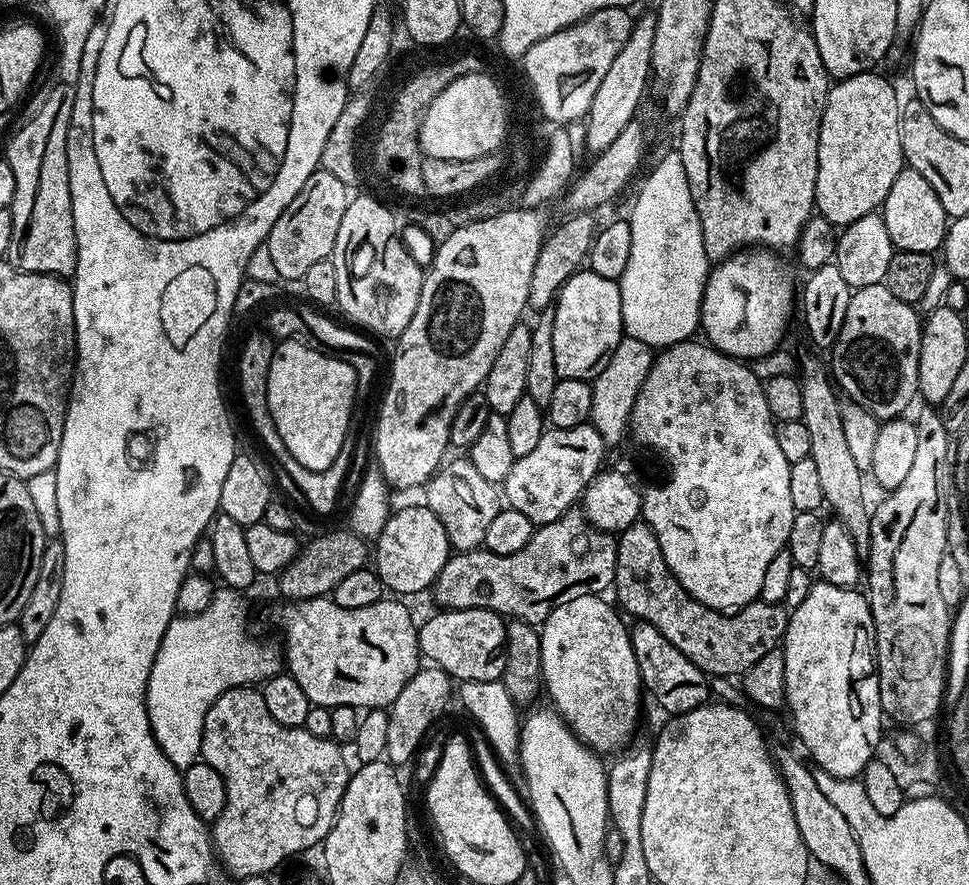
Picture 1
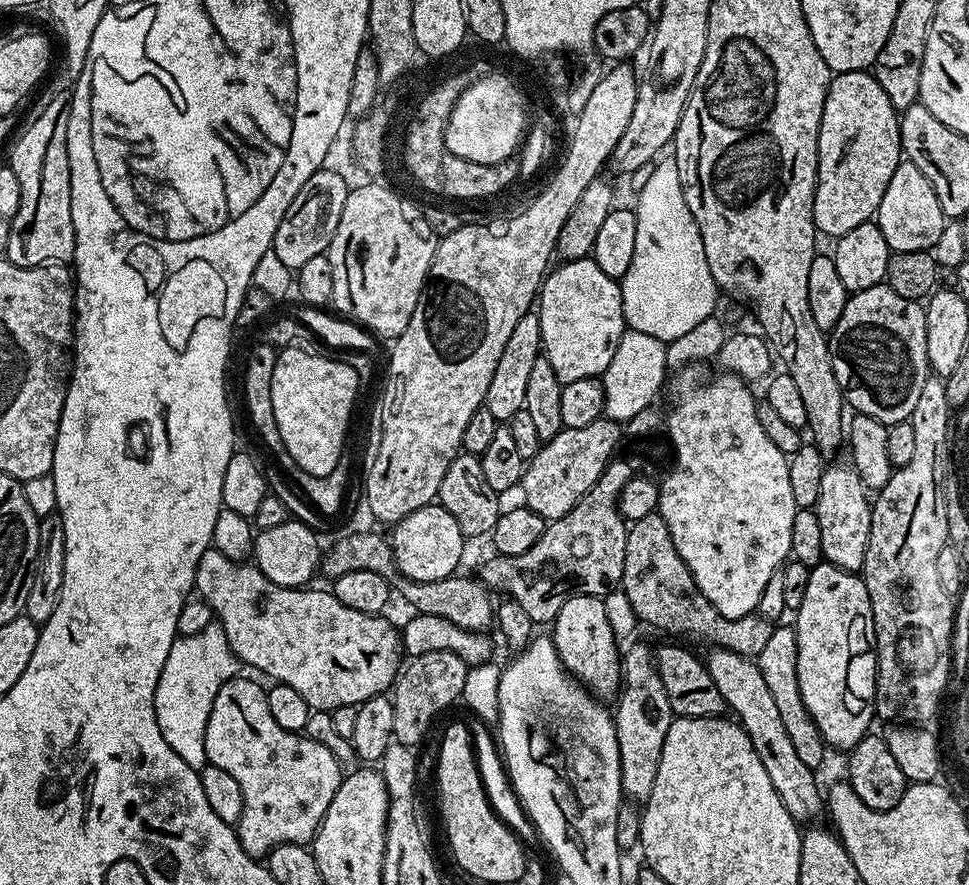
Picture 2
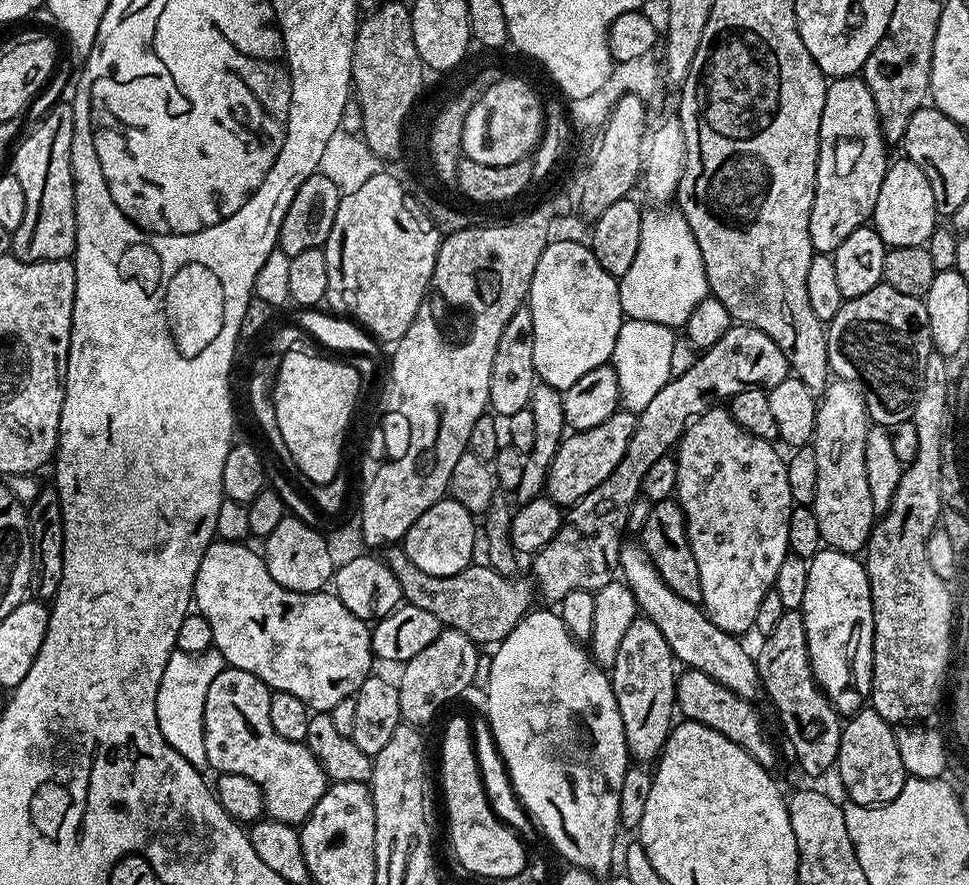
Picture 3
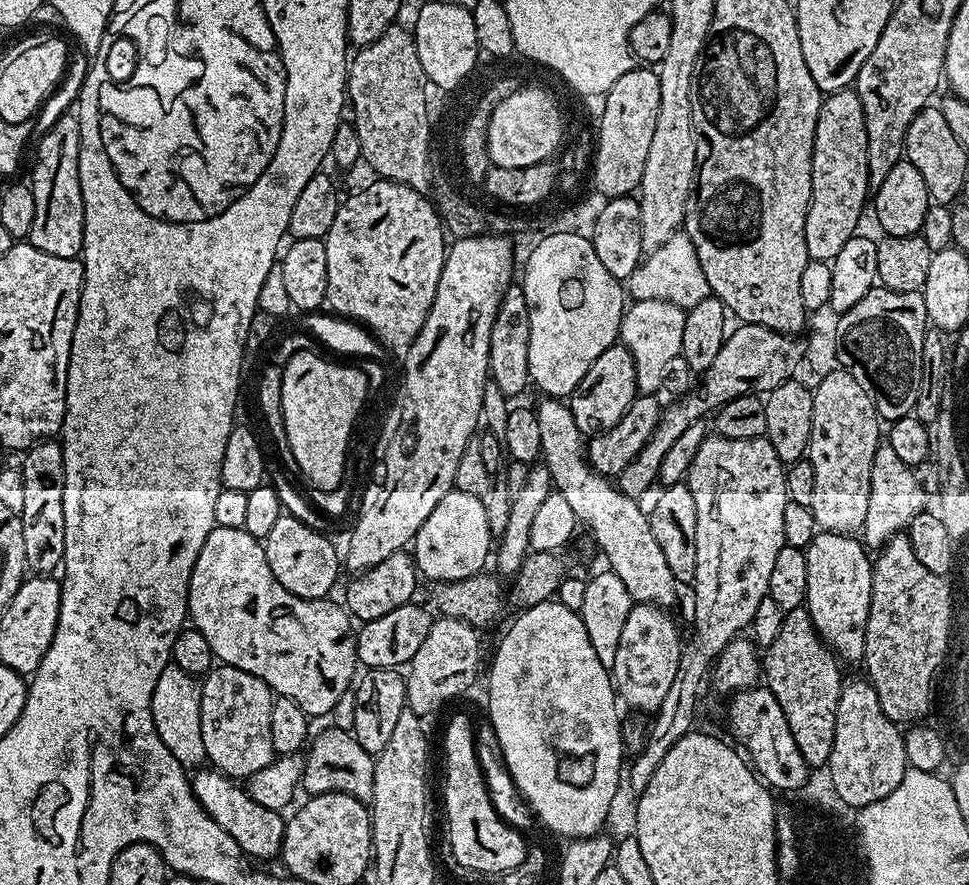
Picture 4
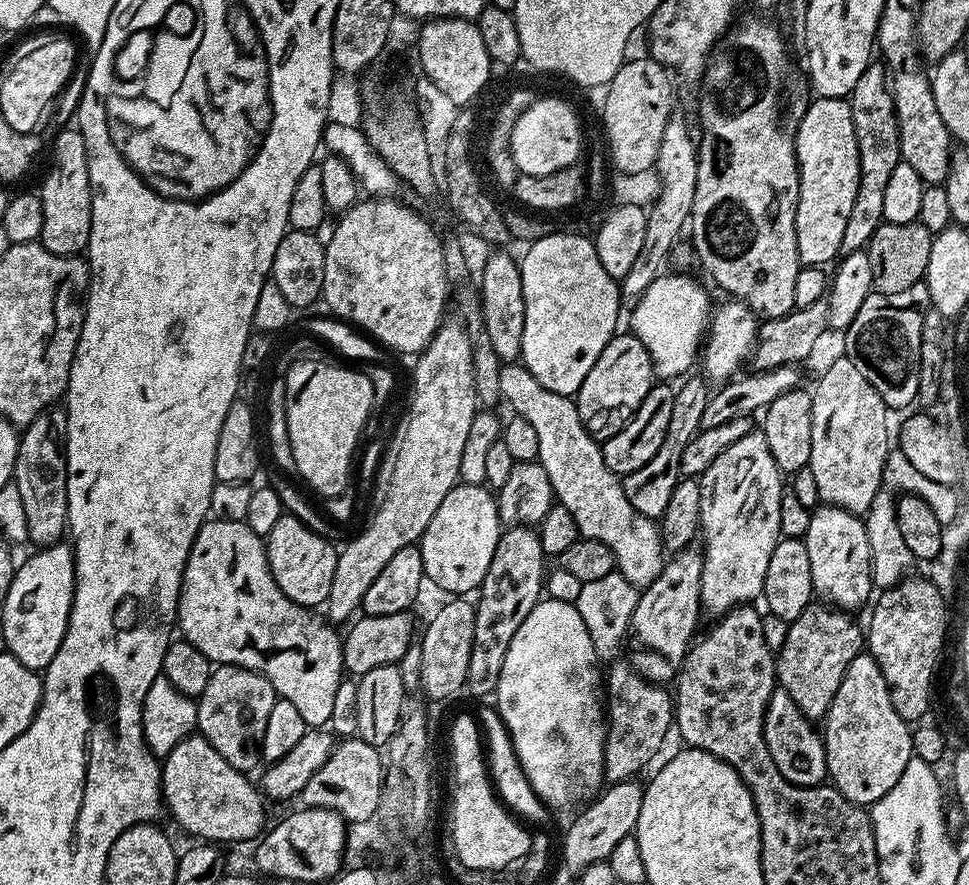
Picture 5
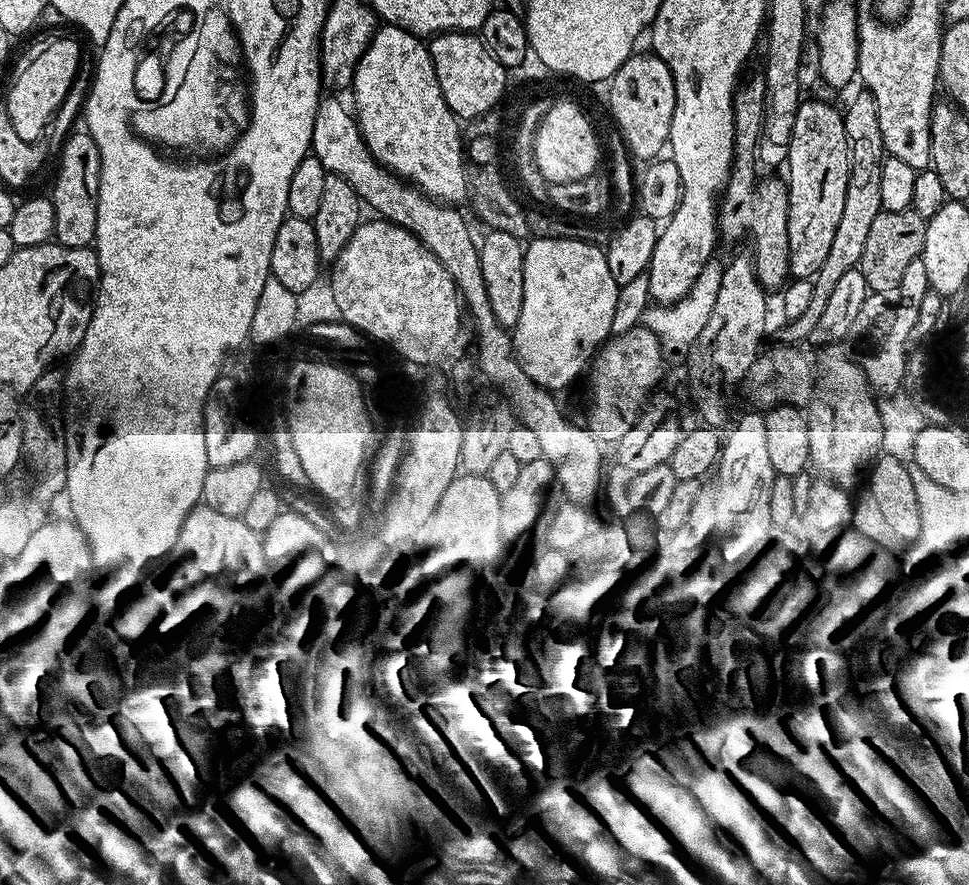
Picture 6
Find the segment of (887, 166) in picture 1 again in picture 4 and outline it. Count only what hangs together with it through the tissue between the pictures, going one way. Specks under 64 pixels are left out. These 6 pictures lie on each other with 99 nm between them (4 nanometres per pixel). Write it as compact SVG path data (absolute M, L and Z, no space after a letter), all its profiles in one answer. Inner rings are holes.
M854 90L829 92L823 97L818 114L816 141L812 155L812 197L806 214L806 250L809 261L830 262L846 246L851 236L857 235L860 215L864 212L864 203L870 200L868 186L868 162L866 154L866 118L862 102Z

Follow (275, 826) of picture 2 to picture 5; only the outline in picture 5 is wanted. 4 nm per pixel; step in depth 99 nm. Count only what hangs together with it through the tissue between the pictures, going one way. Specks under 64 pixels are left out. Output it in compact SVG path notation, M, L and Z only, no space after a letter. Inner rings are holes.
M233 664L213 667L206 690L198 697L196 727L234 770L248 774L256 763L261 763L260 743L266 734L266 718L270 718L270 706L278 699L272 683L261 672L239 668Z

